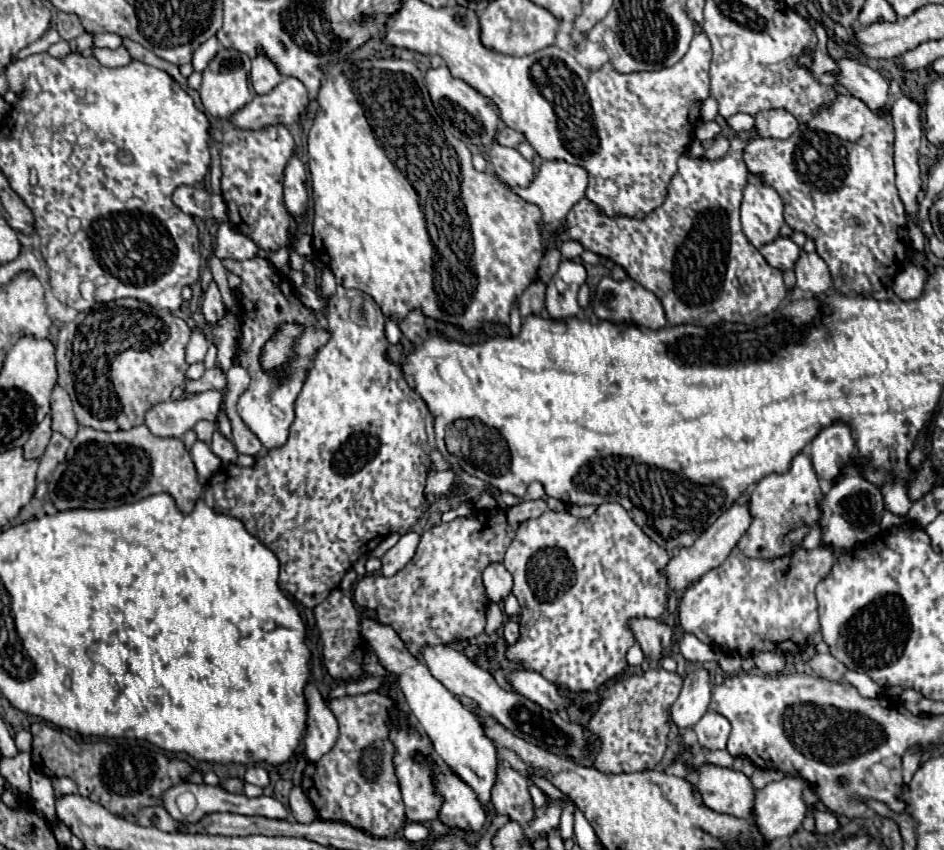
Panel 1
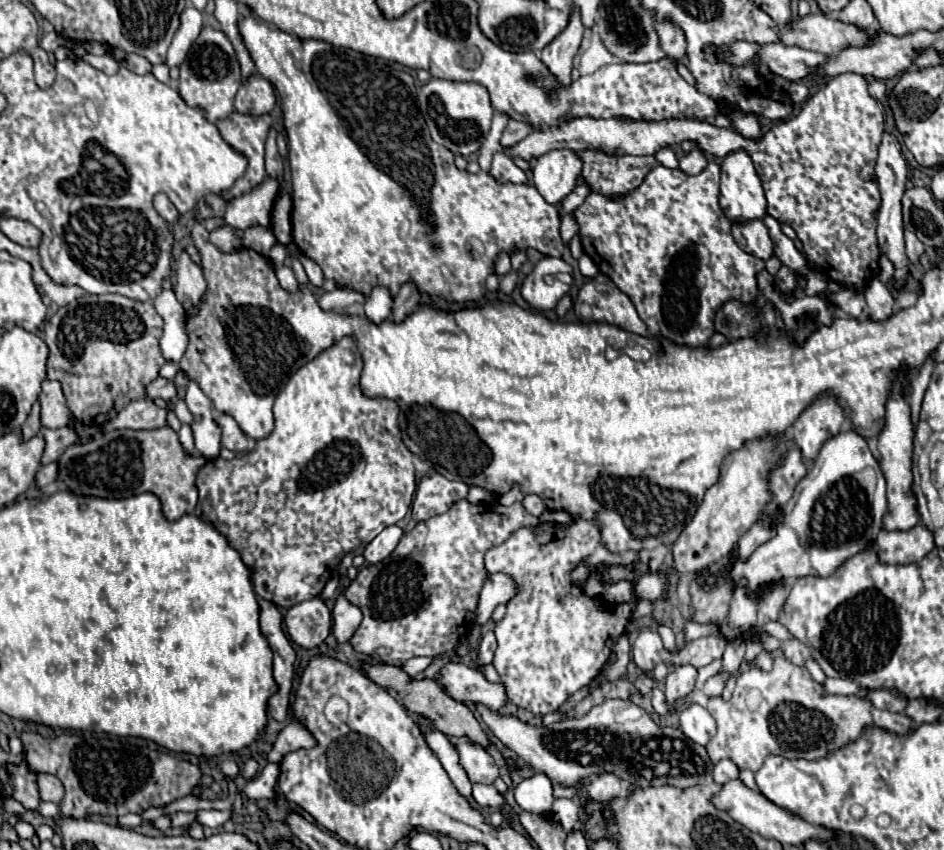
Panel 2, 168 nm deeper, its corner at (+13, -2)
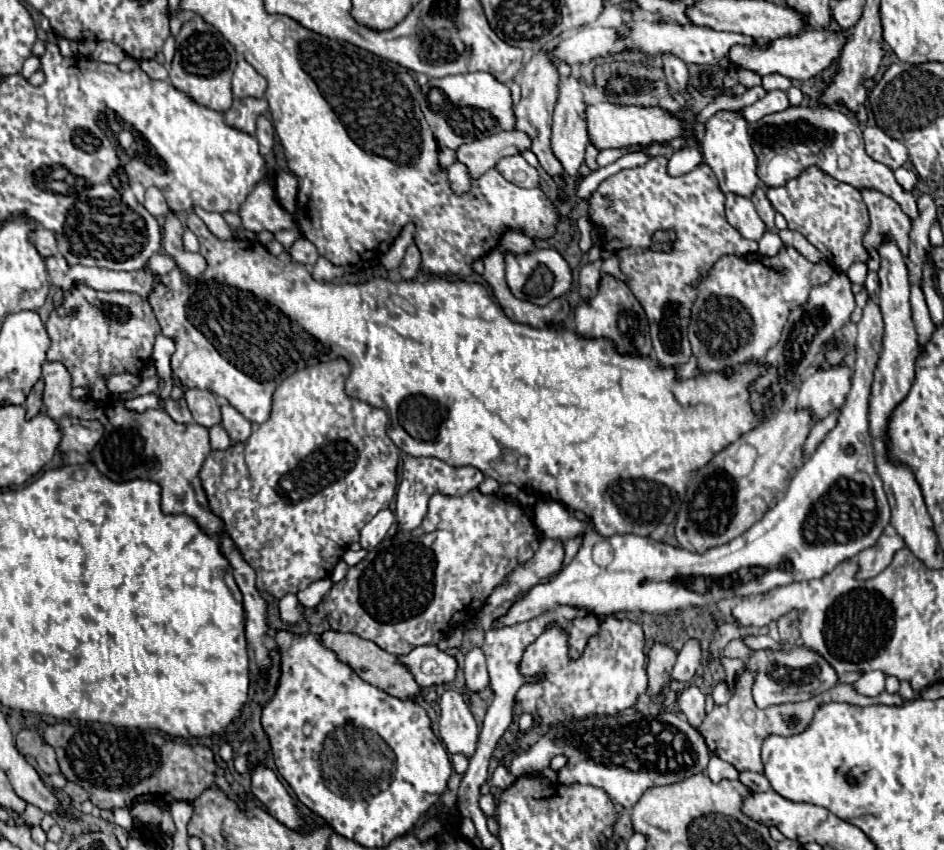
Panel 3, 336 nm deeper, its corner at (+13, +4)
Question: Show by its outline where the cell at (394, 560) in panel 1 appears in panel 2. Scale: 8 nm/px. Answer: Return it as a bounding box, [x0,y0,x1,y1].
[364,525,404,565]

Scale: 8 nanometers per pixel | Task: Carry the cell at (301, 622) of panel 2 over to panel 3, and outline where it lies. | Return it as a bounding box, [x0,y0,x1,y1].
[280,593,302,625]

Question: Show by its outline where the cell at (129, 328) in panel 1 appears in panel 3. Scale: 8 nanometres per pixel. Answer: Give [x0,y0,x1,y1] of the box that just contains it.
[46,285,160,405]

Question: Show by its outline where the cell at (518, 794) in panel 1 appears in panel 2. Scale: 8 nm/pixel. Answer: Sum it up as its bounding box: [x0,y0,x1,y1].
[454,737,500,785]

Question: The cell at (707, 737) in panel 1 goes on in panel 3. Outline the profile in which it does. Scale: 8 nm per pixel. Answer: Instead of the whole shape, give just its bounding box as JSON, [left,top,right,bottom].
[678,685,706,727]

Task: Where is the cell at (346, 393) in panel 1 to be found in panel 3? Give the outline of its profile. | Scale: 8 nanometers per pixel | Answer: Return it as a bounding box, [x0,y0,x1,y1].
[199,359,398,599]

